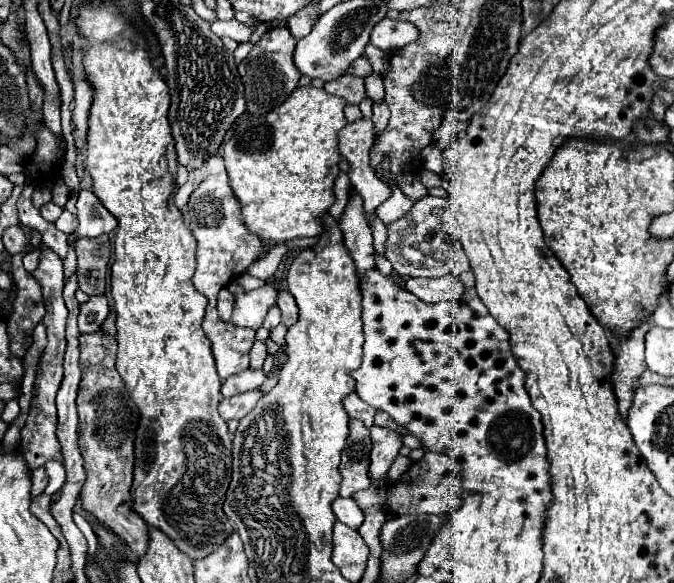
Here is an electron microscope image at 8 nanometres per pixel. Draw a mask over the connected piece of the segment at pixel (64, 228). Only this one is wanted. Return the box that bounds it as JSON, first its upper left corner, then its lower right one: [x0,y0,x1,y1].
[55,208,79,234]

